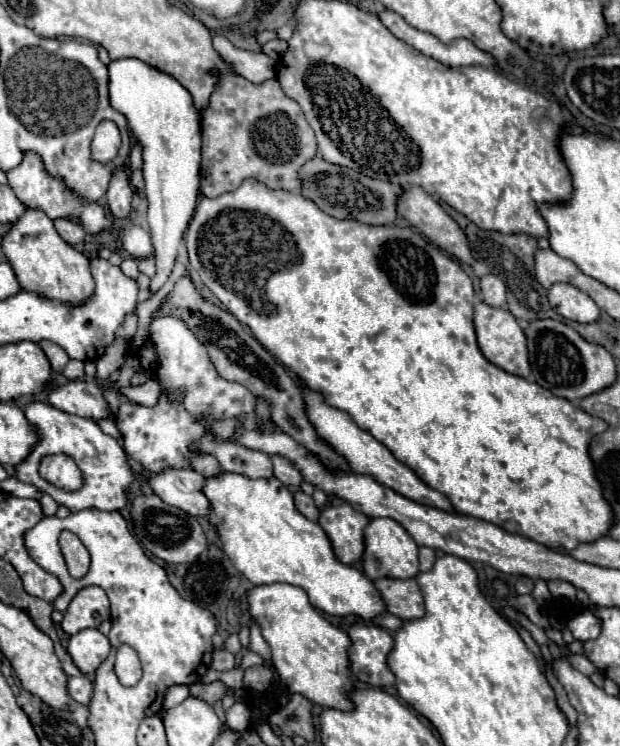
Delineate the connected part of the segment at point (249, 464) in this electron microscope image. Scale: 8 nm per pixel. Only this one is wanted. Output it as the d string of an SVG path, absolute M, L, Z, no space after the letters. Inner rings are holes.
M205 435L199 441L195 441L191 449L213 455L225 471L243 473L251 479L273 477L273 465L271 465L271 459L267 453L257 453L253 449L245 449L243 445L237 445L233 441L221 443L221 441L215 441L213 437Z

